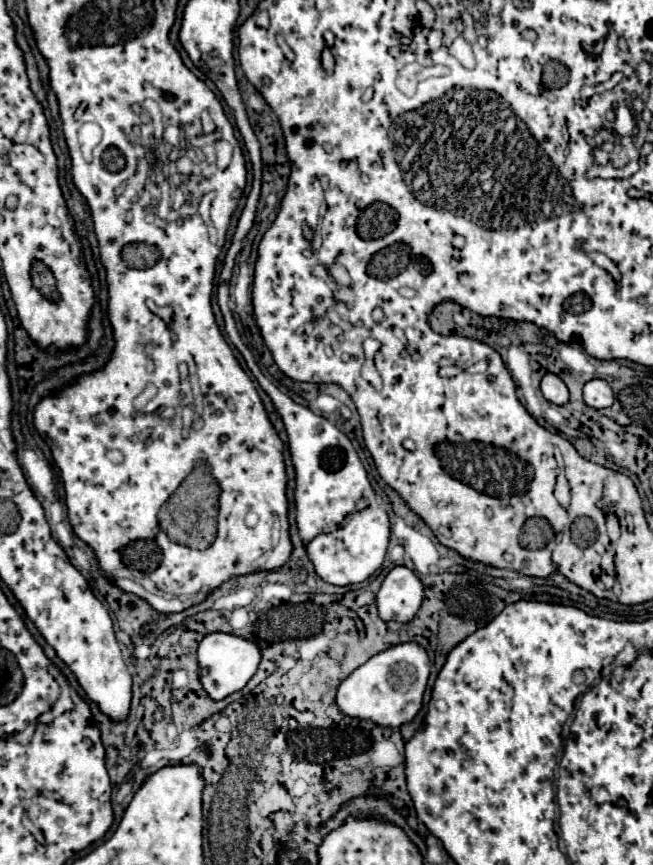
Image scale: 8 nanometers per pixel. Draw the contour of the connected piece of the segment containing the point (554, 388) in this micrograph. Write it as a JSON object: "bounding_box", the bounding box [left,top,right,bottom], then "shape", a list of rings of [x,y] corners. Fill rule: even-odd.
{"bounding_box":[541,374,569,404],"shape":[[[545,374],[541,380],[541,392],[543,396],[553,404],[565,404],[569,402],[569,390],[565,382],[557,374]]]}

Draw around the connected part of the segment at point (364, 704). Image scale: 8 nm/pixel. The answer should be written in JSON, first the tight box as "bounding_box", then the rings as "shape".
{"bounding_box":[337,642,429,726],"shape":[[[405,642],[391,646],[373,658],[369,658],[365,664],[355,668],[339,686],[337,692],[337,706],[347,716],[365,718],[379,726],[401,726],[405,722],[411,722],[415,714],[421,710],[423,692],[427,688],[429,680],[429,656],[423,646],[417,642]]]}

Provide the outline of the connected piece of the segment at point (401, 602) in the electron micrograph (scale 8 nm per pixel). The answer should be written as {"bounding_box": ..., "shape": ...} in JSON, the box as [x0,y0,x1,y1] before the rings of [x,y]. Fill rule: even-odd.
{"bounding_box":[377,566,423,624],"shape":[[[405,566],[393,568],[385,576],[381,590],[377,592],[379,616],[385,622],[393,620],[399,624],[407,624],[419,610],[421,602],[423,602],[423,584],[419,576]]]}

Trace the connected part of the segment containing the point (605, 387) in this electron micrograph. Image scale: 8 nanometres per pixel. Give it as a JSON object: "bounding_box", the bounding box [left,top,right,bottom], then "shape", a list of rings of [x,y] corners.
{"bounding_box":[583,378,615,408],"shape":[[[601,378],[589,380],[583,388],[583,396],[585,396],[585,404],[591,408],[607,408],[615,400],[611,386],[607,384],[607,380]]]}

